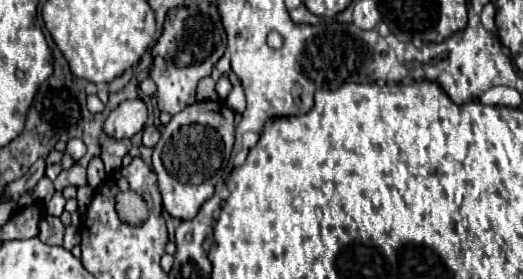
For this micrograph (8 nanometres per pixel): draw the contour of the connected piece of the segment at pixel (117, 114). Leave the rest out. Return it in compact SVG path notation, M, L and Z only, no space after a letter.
M124 101L120 103L104 121L104 133L118 141L134 137L144 127L146 119L146 105L144 101Z

